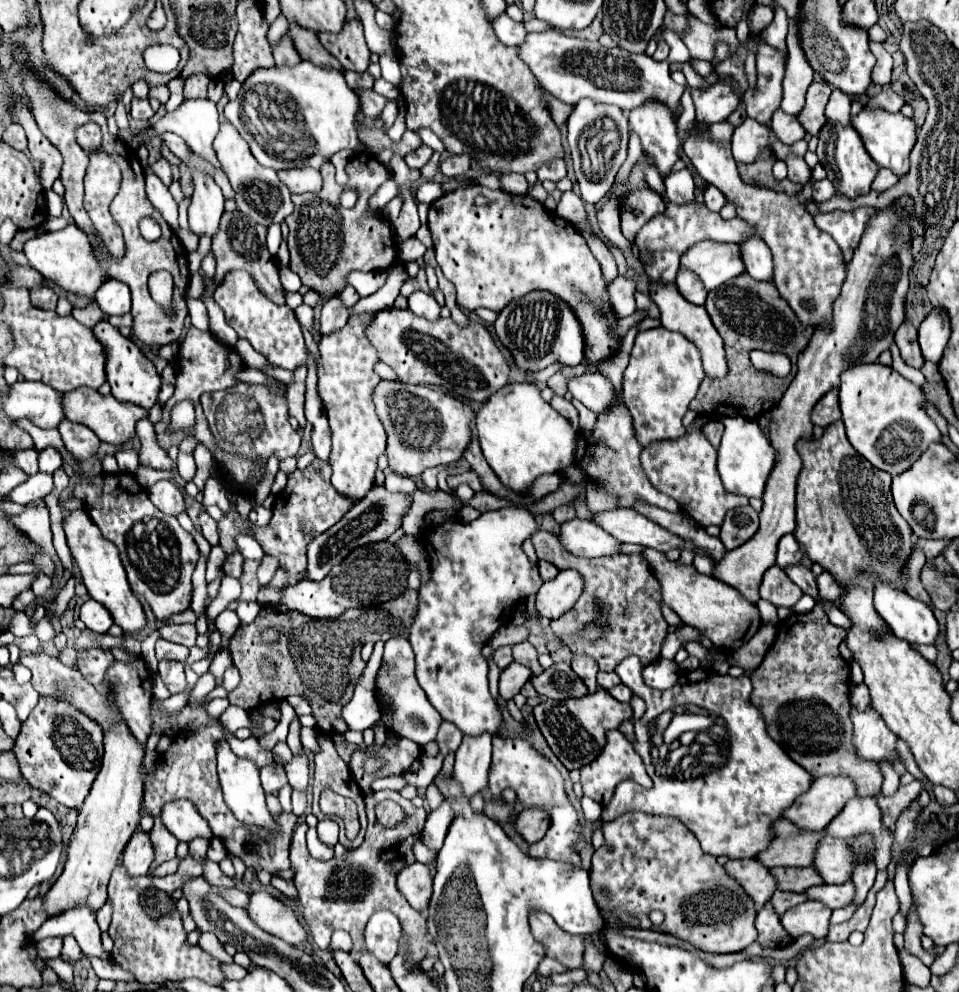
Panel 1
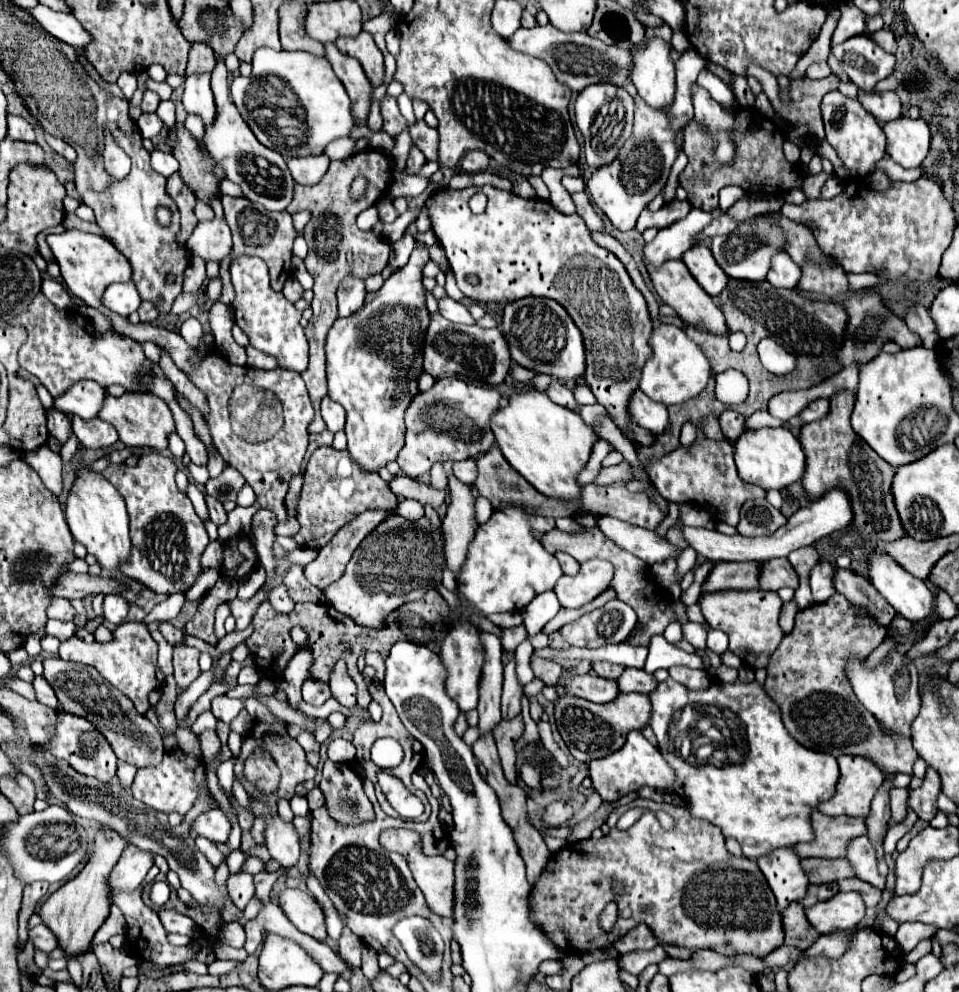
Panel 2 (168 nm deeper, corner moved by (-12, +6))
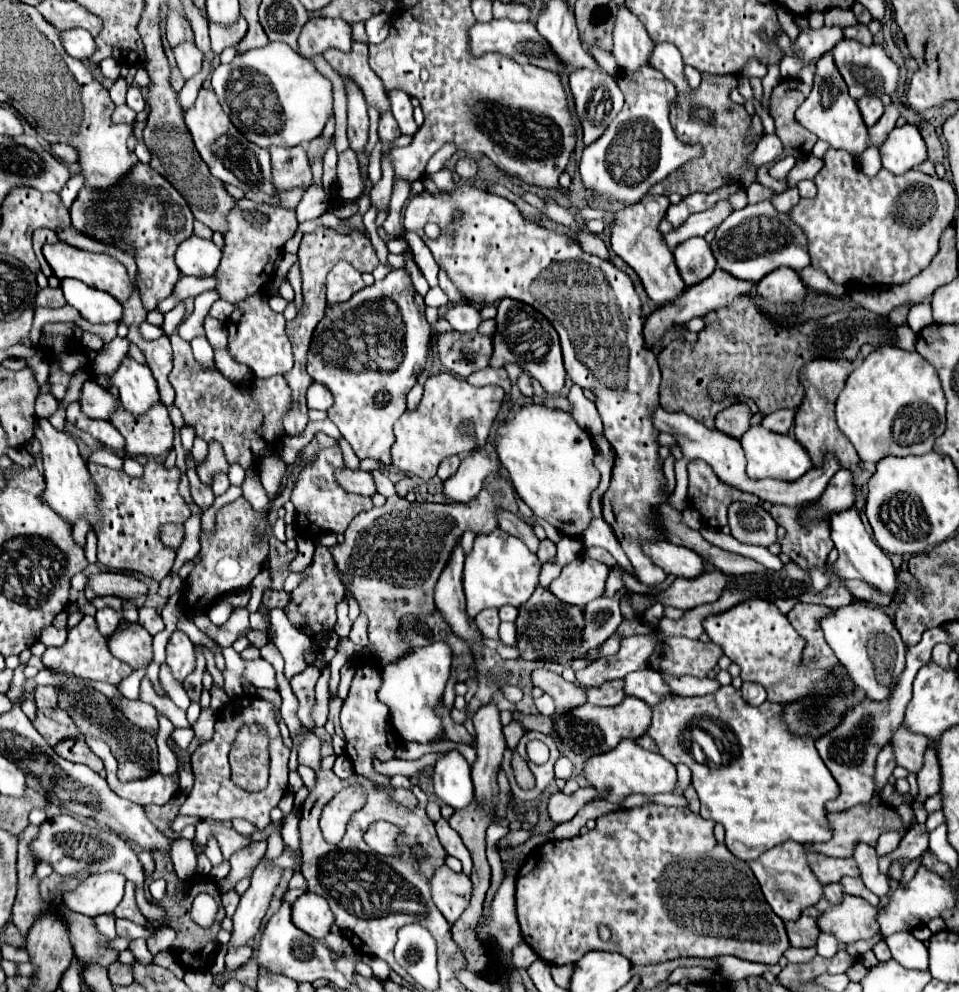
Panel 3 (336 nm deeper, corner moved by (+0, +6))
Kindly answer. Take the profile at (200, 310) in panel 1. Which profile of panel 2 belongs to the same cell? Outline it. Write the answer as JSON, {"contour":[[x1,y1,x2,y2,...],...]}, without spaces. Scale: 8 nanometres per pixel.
{"contour":[[222,302,212,304,212,308,208,312,208,322,210,322,212,334,214,334,214,340,216,340,214,342,216,350,220,350,220,354,224,354,228,362,236,362,236,364,244,366,246,364,246,352,232,338,234,320,232,320,230,308]]}

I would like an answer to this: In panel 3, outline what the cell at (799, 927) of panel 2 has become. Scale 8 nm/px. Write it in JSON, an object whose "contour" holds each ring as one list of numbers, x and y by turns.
{"contour":[[808,908,796,922,786,922,790,944,796,948,810,948,816,946,816,938,820,934,820,928,816,924,820,916,820,910]]}

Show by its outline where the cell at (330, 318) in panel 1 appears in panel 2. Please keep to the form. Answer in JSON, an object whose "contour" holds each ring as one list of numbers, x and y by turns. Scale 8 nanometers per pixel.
{"contour":[[344,278,338,288,338,316,346,318,362,308,366,290,364,280,358,278]]}

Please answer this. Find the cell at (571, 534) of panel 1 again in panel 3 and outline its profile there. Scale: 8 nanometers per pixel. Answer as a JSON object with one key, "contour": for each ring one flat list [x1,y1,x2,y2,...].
{"contour":[[658,542,658,544,644,544,644,552,652,558,652,562,660,564,668,574,676,578,698,578,704,574,704,560,692,552,690,548,676,546,672,542]]}

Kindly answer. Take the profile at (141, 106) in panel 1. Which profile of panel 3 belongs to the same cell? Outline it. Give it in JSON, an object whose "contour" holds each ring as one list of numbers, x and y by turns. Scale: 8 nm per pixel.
{"contour":[[128,86,128,94,126,94,126,104,134,110,134,112,142,112,146,106,146,100,142,98,138,86]]}

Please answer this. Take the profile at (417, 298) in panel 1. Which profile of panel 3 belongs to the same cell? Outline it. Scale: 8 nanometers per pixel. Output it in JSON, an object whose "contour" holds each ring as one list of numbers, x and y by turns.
{"contour":[[460,302,460,304,454,304,452,308,448,308,446,316,444,316,452,326,454,330,458,332,474,332,478,330,480,322,482,322,482,316,480,316,480,308,472,302]]}

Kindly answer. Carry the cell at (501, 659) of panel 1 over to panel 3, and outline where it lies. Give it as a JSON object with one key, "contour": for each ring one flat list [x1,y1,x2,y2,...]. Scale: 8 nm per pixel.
{"contour":[[486,608,482,610,478,616,476,616,476,624,478,624,478,630,482,632,484,638,494,638,498,640,498,608]]}

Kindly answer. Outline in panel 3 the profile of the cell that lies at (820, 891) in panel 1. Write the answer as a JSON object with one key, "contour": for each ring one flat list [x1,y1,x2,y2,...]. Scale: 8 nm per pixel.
{"contour":[[846,876,846,878,842,878,842,886,844,886,844,892,850,894,850,896,860,896,860,898,868,900,868,902,874,904,874,906,880,904,880,898,878,898,876,894,872,894,872,892,864,886,862,878,848,878,848,876]]}

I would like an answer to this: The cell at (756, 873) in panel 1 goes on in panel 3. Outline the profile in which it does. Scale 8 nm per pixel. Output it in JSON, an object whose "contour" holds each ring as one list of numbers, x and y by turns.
{"contour":[[792,840,764,852,760,858,750,862,750,868,756,876,756,880,760,882,762,894,766,898,766,902,770,904,770,908,784,920,798,920,798,916,802,914,804,908,816,906,818,900,822,898,822,884,818,882,818,878,814,876,814,872,808,866,806,860,806,846,804,844,796,844]]}

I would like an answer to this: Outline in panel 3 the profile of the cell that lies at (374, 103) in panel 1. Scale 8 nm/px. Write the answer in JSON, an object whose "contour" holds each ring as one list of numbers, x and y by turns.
{"contour":[[388,112,388,114,382,114,378,134,380,134,380,140,382,140,384,144,392,144,392,142,400,136,400,128,396,126,396,120,392,118,390,112]]}

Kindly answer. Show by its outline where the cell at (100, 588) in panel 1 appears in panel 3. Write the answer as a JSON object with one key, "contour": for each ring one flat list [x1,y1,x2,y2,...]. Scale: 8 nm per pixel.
{"contour":[[46,418,36,420,34,438,38,438,40,446,42,446,44,478,46,478,44,500,52,506,52,510,56,510,70,524,74,524,80,516,84,516,90,522,90,526,96,526,98,524,98,506,96,504,98,504,100,496,96,494,96,486,92,484,86,462,82,460,74,438,64,430,56,430]]}

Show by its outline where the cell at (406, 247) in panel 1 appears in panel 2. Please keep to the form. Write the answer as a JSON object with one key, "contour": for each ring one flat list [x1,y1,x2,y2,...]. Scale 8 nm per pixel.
{"contour":[[416,248,404,268,396,270,378,292,366,294,364,306,348,316,338,318,330,328,326,342,326,374,328,374,328,396,344,406,346,410,346,436,348,452,352,460,360,464,366,472,378,472,388,462,396,460,396,454,404,446,404,410,408,402,418,392,416,376,422,372,422,340,424,326,428,326,428,310,424,304,422,286,422,266,430,260,426,248]]}

